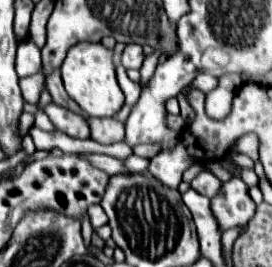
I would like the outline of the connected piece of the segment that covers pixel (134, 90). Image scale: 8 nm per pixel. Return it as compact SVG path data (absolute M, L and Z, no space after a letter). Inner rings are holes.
M120 63L116 65L116 75L118 75L118 83L120 83L120 87L122 87L124 95L126 95L126 105L134 105L138 101L138 97L140 97L140 91L142 91L140 85L130 81L128 75L126 75L126 69Z

